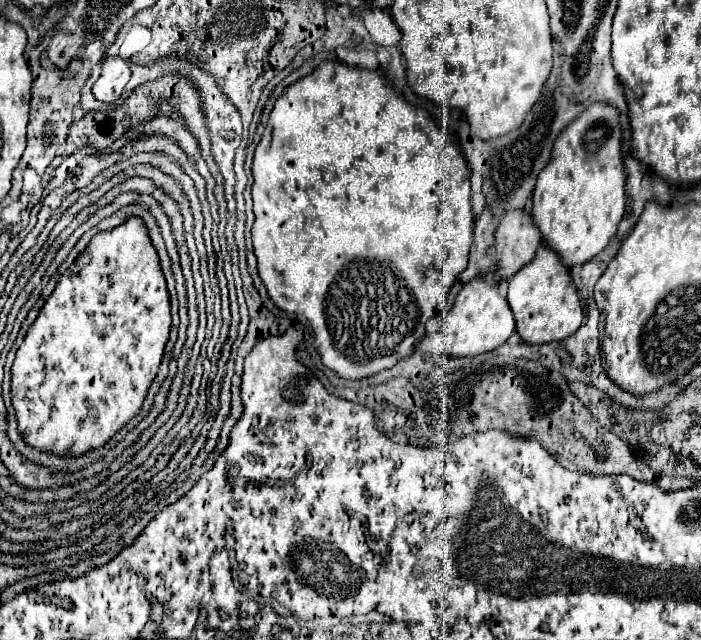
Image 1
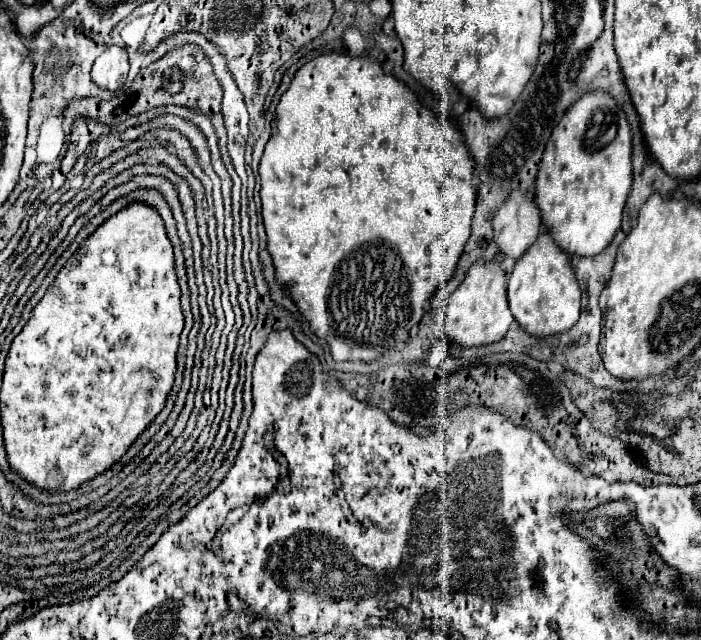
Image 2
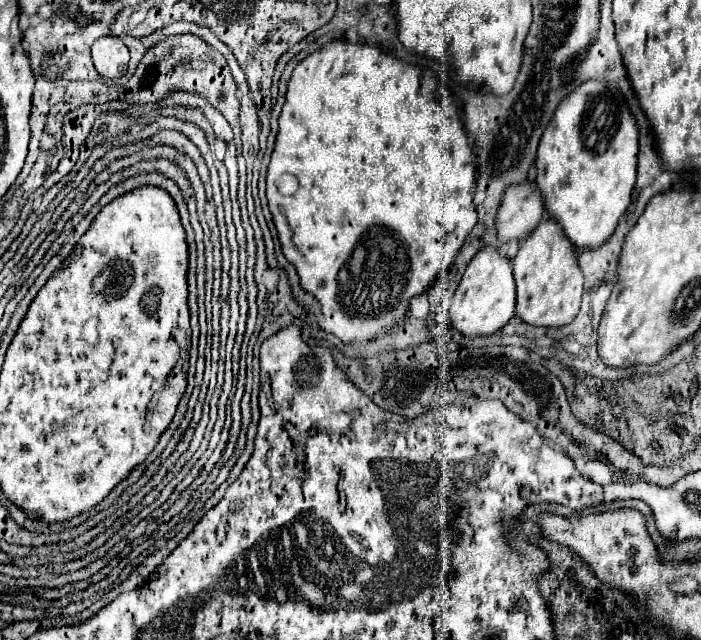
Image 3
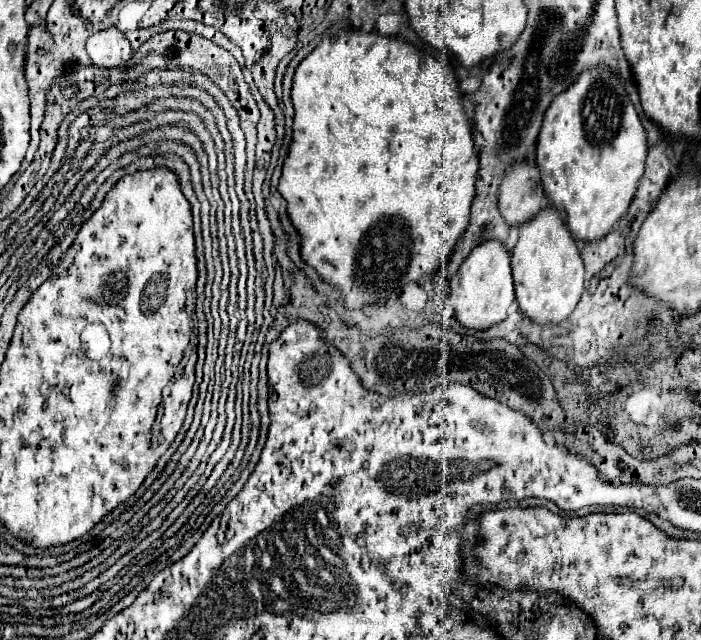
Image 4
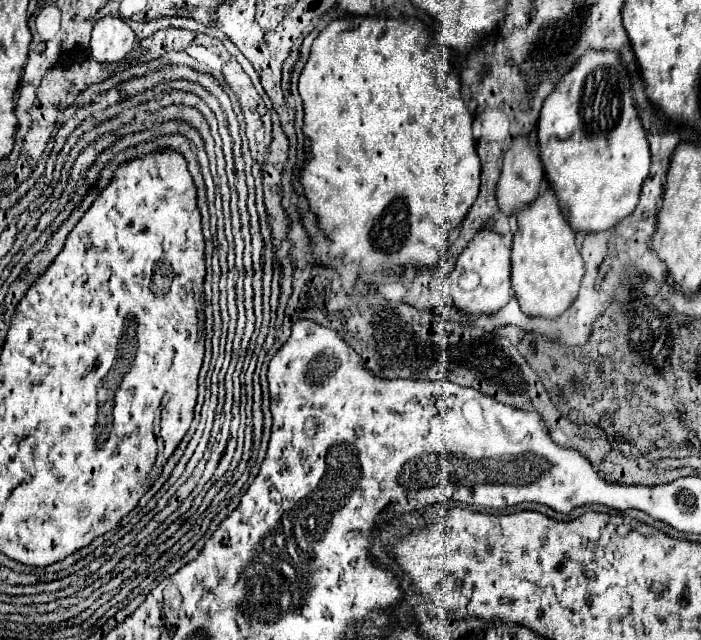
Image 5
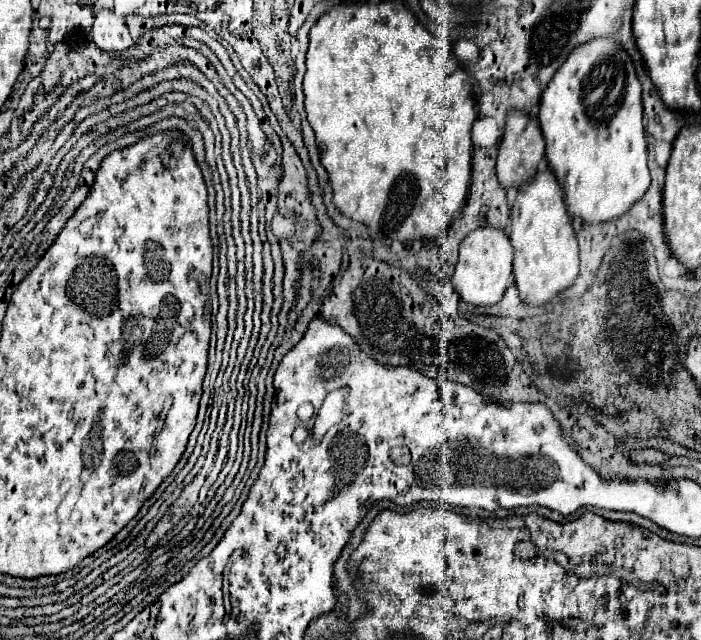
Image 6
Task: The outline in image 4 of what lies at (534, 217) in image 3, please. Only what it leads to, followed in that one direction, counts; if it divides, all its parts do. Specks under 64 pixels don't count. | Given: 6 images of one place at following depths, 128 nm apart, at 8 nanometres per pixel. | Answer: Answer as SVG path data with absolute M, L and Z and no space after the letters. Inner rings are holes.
M514 164L500 186L500 212L504 220L514 224L530 222L542 210L544 192L540 188L540 172L534 164Z

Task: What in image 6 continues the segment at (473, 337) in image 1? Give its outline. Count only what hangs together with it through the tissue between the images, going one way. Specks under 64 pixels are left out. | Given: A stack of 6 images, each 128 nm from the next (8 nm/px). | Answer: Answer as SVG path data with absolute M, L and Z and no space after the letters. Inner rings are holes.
M492 226L476 228L460 244L460 258L456 264L456 272L452 276L454 292L460 296L460 300L464 300L468 304L494 306L496 302L502 300L502 296L510 284L512 258L514 258L514 250L512 250L508 236L504 234L504 230L492 228Z

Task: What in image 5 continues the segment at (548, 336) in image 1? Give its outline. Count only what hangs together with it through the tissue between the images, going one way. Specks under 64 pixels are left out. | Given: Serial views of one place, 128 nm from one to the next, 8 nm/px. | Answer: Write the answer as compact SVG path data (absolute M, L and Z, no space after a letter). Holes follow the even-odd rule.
M544 186L542 194L516 216L518 230L512 242L512 290L526 316L558 318L576 300L584 274L574 230L564 220L550 186Z

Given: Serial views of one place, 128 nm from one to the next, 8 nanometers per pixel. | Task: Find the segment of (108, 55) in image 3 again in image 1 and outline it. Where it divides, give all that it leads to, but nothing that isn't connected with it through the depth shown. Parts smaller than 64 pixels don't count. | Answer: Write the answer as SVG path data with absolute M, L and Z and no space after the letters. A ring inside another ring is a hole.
M110 56L102 64L102 74L92 88L92 94L96 100L112 104L120 98L128 80L130 80L130 64L118 56Z

